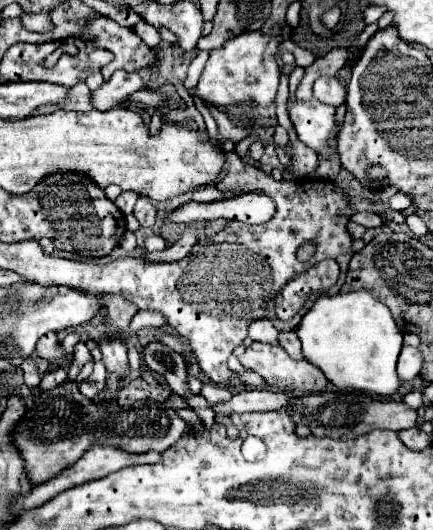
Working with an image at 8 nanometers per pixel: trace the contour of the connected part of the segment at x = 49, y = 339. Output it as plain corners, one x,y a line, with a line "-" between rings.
48,332
46,336
42,336
42,338
38,340
36,354
38,354
40,358
48,360
50,364
58,364
58,362
60,362
60,366
64,366
64,368
68,368
68,366
72,364
72,360
62,360
66,352
64,352
64,348
60,348
58,338
56,338
56,332

